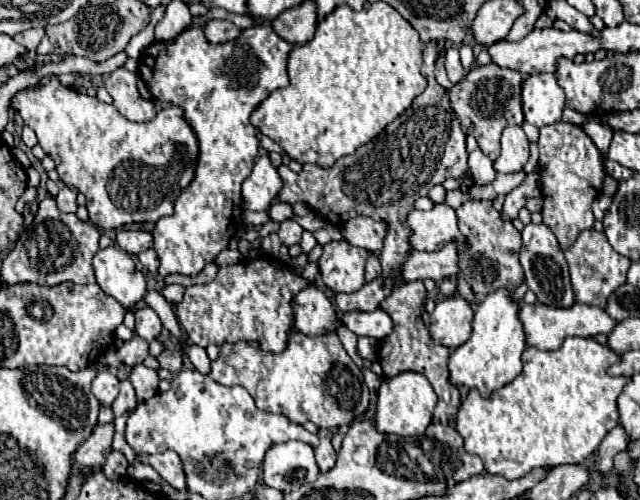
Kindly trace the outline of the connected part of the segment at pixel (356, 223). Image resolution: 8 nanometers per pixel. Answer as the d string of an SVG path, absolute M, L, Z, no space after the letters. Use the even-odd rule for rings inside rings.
M370 217L350 219L342 227L342 235L350 245L364 247L364 249L374 251L374 253L380 253L384 233L386 233L386 225L382 221L372 221Z

